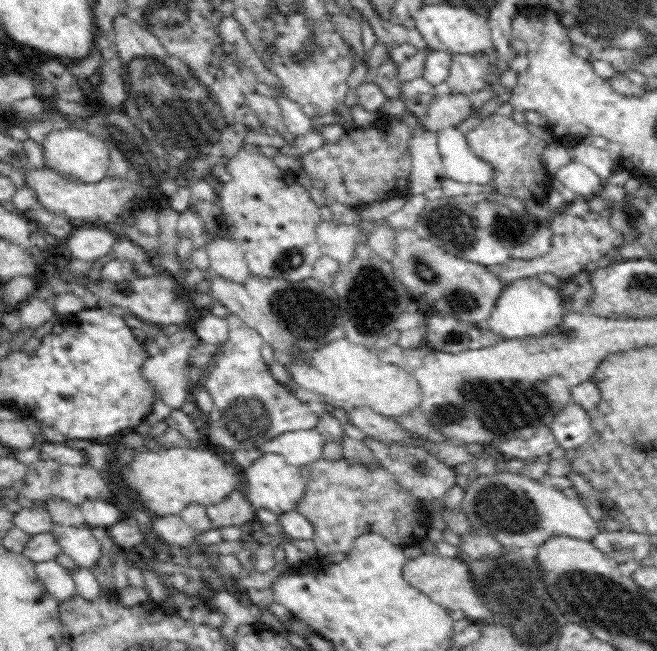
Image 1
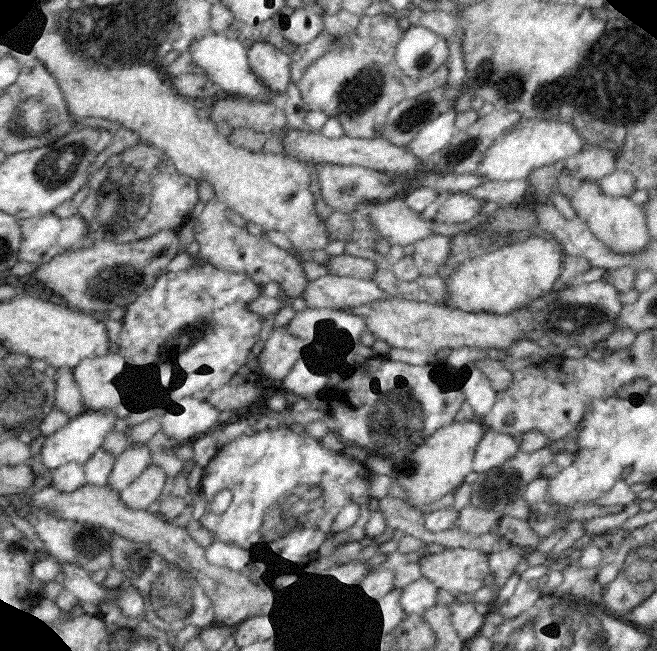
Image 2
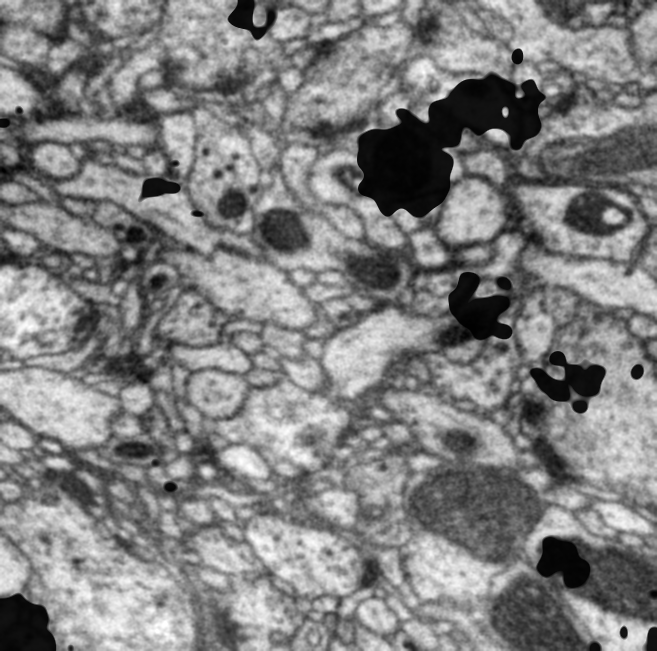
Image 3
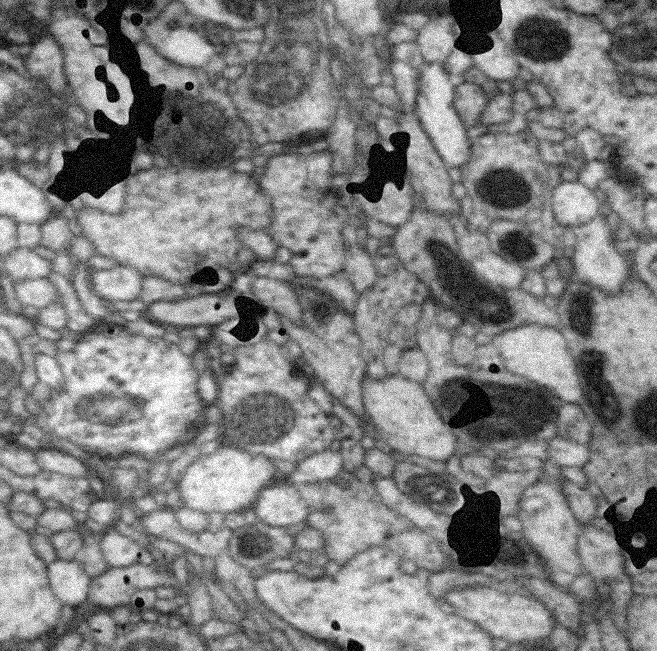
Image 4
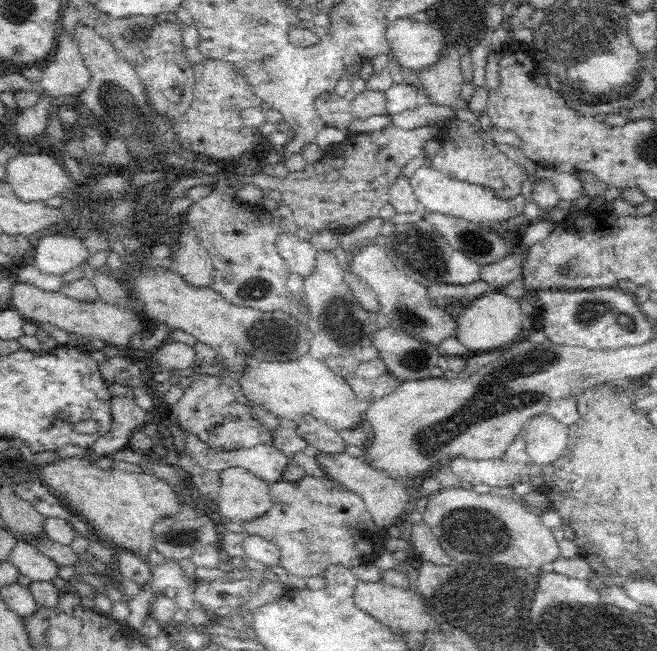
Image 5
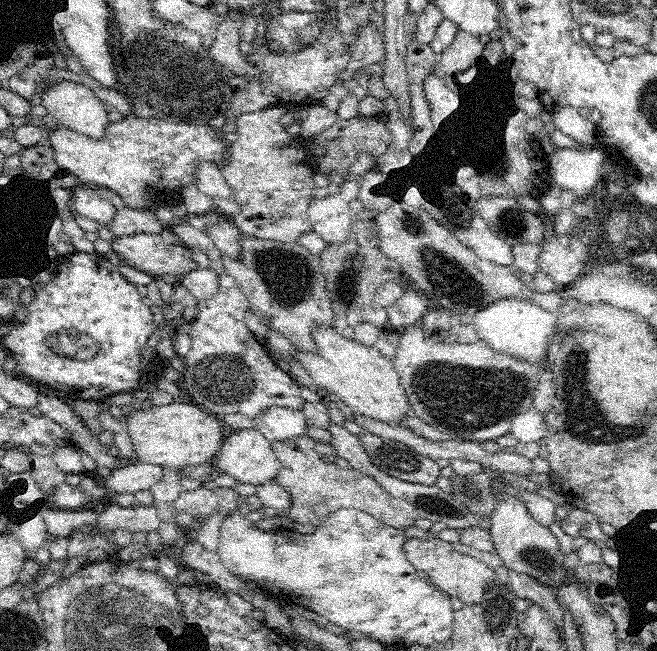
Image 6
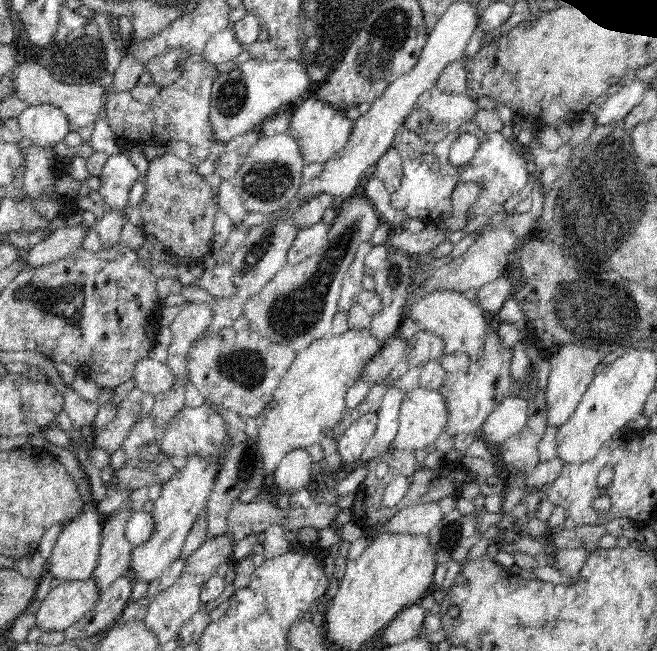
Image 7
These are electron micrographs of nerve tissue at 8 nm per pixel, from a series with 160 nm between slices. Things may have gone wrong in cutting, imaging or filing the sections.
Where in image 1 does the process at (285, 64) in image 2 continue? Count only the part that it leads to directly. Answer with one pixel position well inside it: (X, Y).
(468, 73)

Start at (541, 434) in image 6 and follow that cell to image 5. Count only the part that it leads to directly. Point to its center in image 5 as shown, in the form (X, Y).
(547, 438)

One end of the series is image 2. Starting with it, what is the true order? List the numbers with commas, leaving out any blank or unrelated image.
2, 4, 6, 1, 5, 3, 7

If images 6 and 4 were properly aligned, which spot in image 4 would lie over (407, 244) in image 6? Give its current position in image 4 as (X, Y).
(424, 262)

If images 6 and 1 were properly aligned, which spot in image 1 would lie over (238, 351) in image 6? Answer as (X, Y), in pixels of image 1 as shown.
(262, 394)

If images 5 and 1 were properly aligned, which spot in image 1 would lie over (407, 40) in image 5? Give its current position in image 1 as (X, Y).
(435, 14)

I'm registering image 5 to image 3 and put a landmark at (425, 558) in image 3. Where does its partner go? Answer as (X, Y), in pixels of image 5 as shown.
(446, 647)

